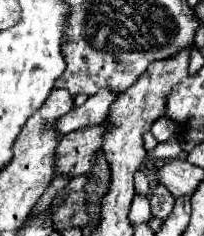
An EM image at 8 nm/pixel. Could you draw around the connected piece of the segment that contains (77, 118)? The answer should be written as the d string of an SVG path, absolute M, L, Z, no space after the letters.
M103 88L95 96L89 96L89 100L83 106L73 108L65 118L59 122L61 134L79 130L83 126L93 126L93 124L103 124L109 116L109 106L117 100L119 92Z

